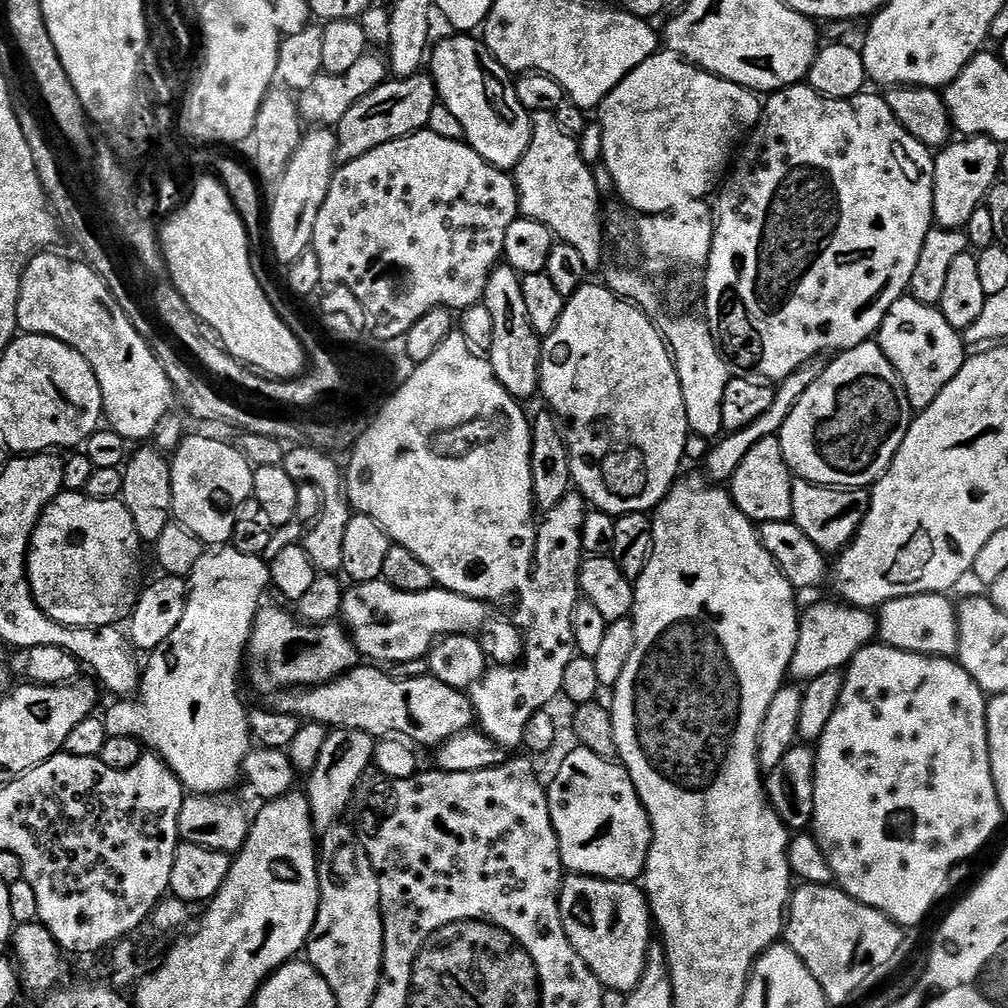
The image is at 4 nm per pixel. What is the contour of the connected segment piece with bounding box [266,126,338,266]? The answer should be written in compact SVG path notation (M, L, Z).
M316 126L305 131L294 158L290 158L290 166L284 171L284 177L275 185L276 197L272 200L272 209L266 212L266 236L268 232L272 252L281 260L281 265L294 263L311 249L314 221L318 218L318 210L322 210L322 202L326 202L337 167L335 131L328 126Z

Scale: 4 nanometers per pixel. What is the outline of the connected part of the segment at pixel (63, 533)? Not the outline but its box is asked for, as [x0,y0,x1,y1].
[28,490,142,628]

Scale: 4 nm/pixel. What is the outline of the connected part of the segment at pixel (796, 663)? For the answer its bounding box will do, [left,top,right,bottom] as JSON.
[790,602,878,682]

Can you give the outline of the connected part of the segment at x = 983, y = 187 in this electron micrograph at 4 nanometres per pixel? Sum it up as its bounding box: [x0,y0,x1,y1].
[933,136,1002,229]

